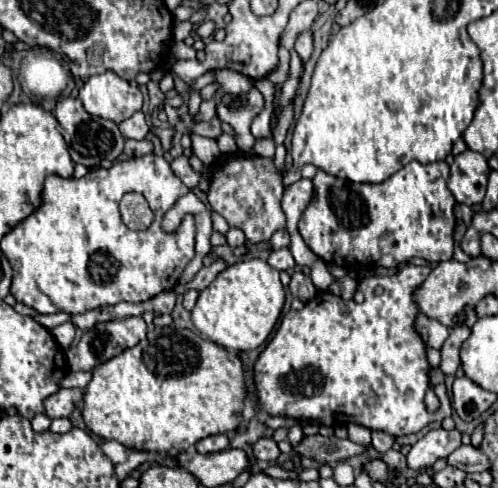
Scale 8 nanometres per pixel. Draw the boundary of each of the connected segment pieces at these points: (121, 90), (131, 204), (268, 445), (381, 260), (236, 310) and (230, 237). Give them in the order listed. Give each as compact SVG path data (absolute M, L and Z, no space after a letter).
M112 70L92 76L80 88L80 100L88 114L108 118L116 124L142 108L142 92L138 86L122 80Z
M128 192L120 200L120 214L122 214L122 222L130 230L146 230L152 224L152 218L154 218L144 196L136 194L136 192Z
M260 438L254 444L254 458L256 460L276 460L280 456L280 450L272 438Z
M412 160L404 168L400 168L396 174L392 174L388 180L380 184L356 184L350 180L336 178L324 170L318 170L312 178L314 182L314 196L306 210L302 212L302 218L298 222L298 232L308 244L308 248L320 256L326 264L342 266L348 270L358 268L396 268L402 262L408 262L412 258L422 258L428 262L442 262L452 260L454 250L454 204L456 200L452 194L448 194L446 186L448 178L448 164L446 162L434 162L434 164L420 164Z
M250 258L226 266L216 280L204 288L192 308L192 324L208 340L228 350L254 350L266 342L280 318L284 306L284 286L278 270L270 268L262 258Z
M230 228L228 234L226 234L226 240L228 240L228 246L234 250L238 246L244 246L246 244L246 238L242 234L242 230L236 230L236 228Z

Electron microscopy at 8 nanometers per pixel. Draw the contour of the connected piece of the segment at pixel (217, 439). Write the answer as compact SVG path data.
M214 434L214 436L208 436L208 438L202 438L196 442L196 450L200 454L210 454L210 452L220 452L224 448L228 448L230 440L226 434Z

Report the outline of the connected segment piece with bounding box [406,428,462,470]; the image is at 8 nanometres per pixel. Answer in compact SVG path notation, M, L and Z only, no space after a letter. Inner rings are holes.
M430 430L422 440L418 440L406 460L408 460L408 468L412 470L420 470L420 468L430 468L438 458L446 458L452 450L456 450L460 446L460 432L454 430Z

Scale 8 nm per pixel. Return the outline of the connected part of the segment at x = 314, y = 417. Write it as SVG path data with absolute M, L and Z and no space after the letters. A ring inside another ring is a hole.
M410 264L394 276L364 278L360 288L366 300L362 304L356 304L354 300L344 302L340 296L324 290L318 292L302 310L290 310L284 314L274 338L254 362L258 412L332 428L342 424L360 424L368 430L382 430L392 436L414 434L430 422L442 422L450 416L452 406L444 384L434 388L440 408L436 412L428 412L424 404L430 366L426 360L426 346L414 330L414 318L420 310L412 292L428 274L428 266Z

